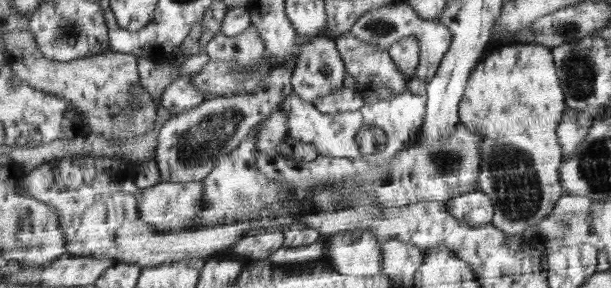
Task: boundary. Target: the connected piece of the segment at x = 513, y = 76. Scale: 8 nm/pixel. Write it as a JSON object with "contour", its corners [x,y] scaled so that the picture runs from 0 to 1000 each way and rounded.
{"contour":[[[823,149],[818,170],[794,194],[789,212],[774,240],[769,278],[763,299],[763,323],[753,354],[753,417],[777,465],[789,472],[792,493],[787,500],[787,660],[794,667],[810,705],[810,753],[805,778],[827,806],[831,819],[849,823],[863,809],[863,795],[889,774],[892,757],[905,740],[907,722],[913,712],[913,698],[926,677],[926,653],[921,649],[917,618],[917,587],[921,556],[921,507],[913,476],[913,438],[917,424],[925,417],[923,399],[928,389],[926,326],[918,274],[913,260],[913,229],[910,226],[903,170],[877,149]]]}

